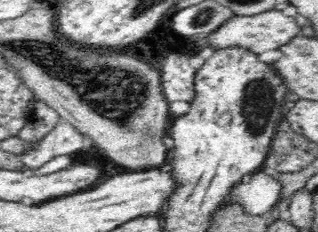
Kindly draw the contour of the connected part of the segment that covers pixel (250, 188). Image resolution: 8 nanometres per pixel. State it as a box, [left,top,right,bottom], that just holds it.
[223,169,282,215]

